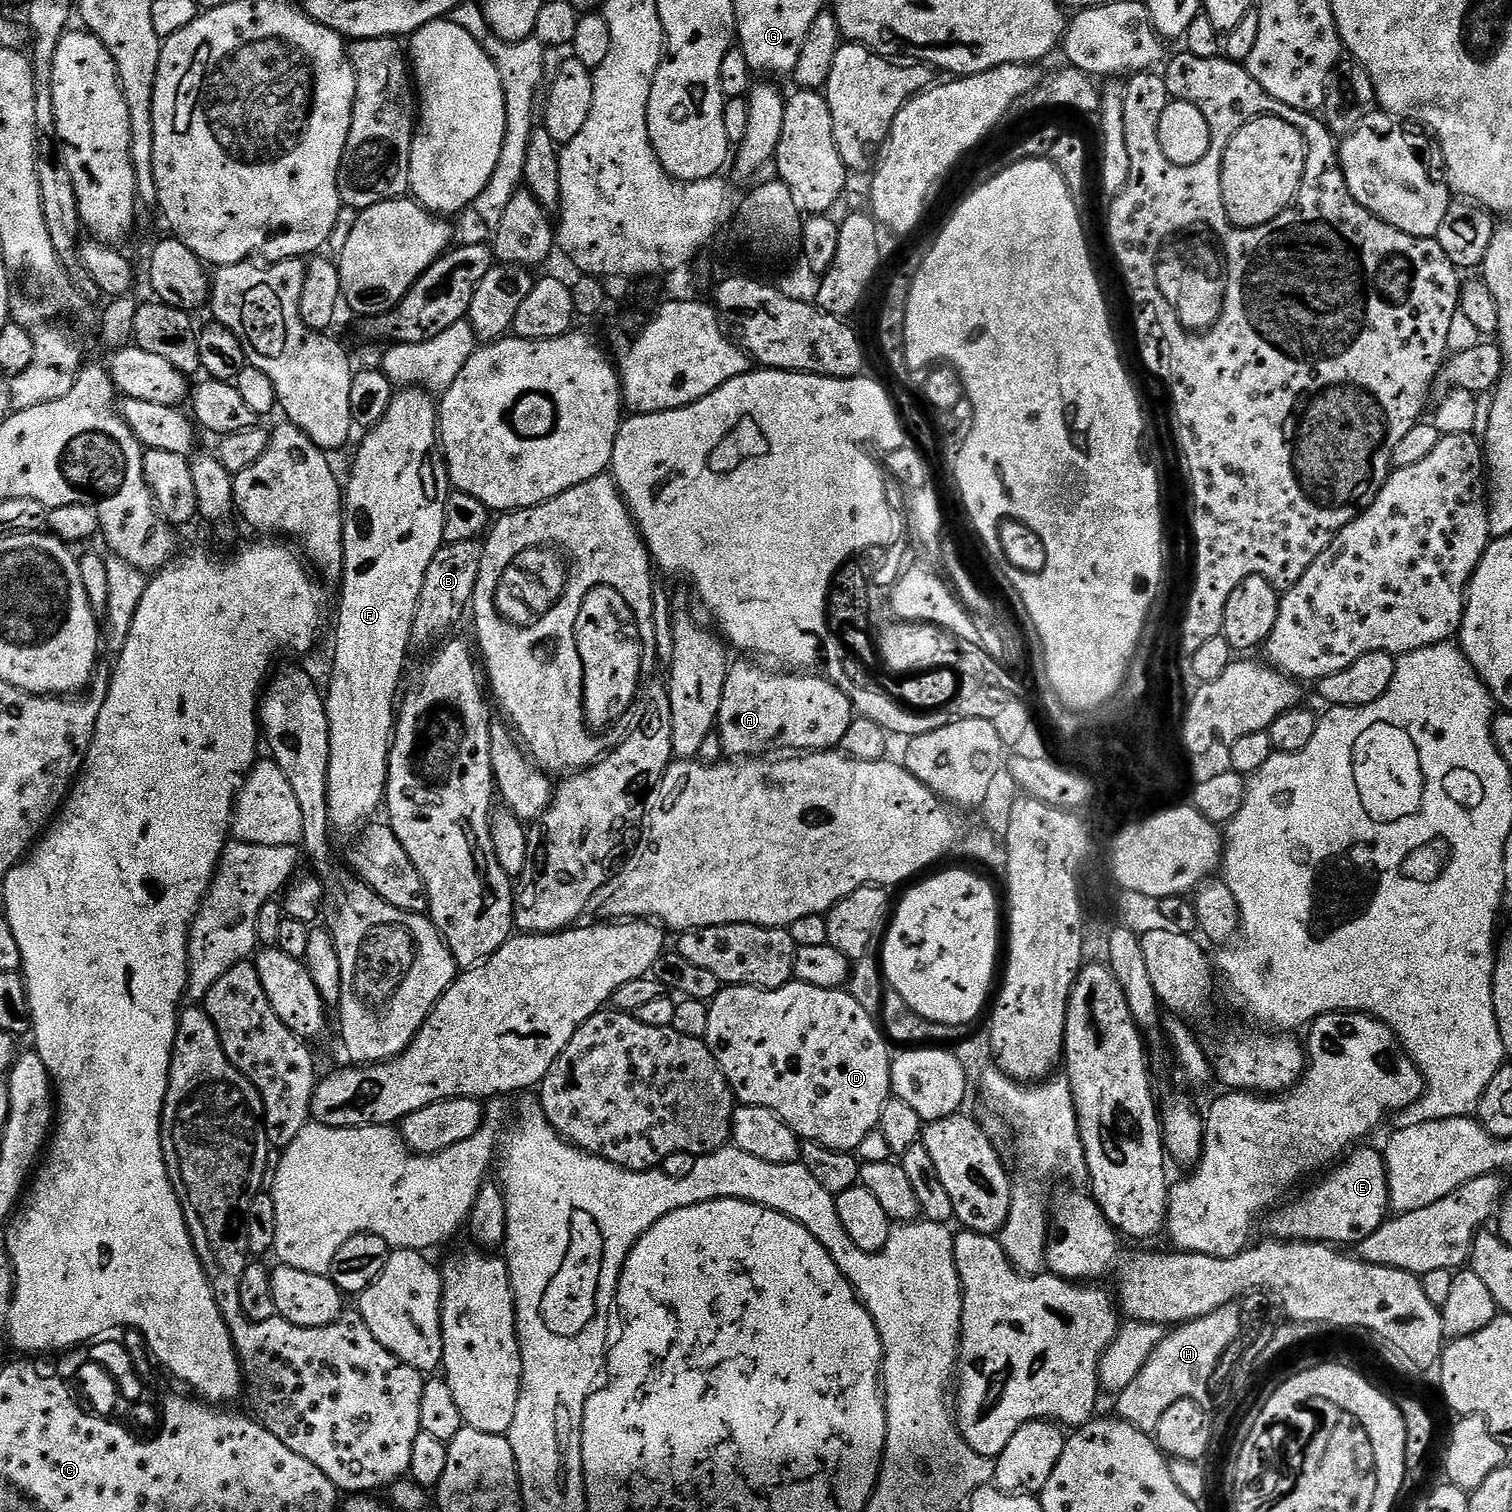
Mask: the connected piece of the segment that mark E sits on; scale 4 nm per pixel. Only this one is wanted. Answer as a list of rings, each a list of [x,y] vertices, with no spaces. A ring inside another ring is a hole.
[[[1356,1146],[1327,1173],[1317,1188],[1297,1200],[1289,1199],[1267,1213],[1268,1236],[1281,1242],[1323,1242],[1329,1246],[1360,1244],[1389,1215],[1388,1171],[1381,1149]]]

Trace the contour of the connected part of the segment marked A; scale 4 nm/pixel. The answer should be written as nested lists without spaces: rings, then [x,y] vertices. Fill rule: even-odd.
[[[740,658],[740,661],[733,663],[728,670],[726,686],[722,690],[722,706],[720,707],[720,719],[718,721],[718,736],[720,732],[720,744],[729,752],[732,758],[756,758],[761,754],[768,754],[771,748],[796,748],[797,753],[807,754],[810,752],[822,752],[835,749],[842,742],[842,734],[850,730],[850,722],[854,719],[854,709],[850,698],[838,686],[834,686],[823,675],[820,674],[784,674],[788,676],[756,676],[756,668],[747,664],[747,659]]]

